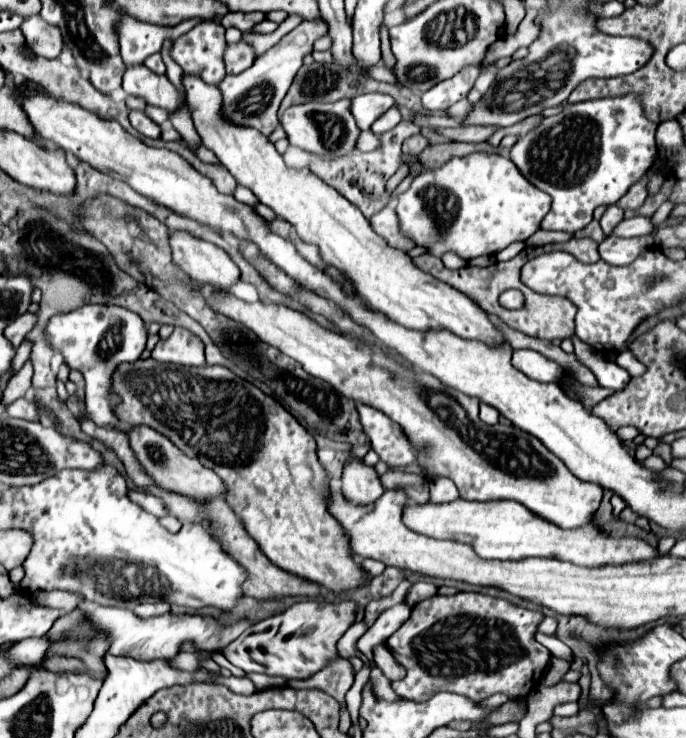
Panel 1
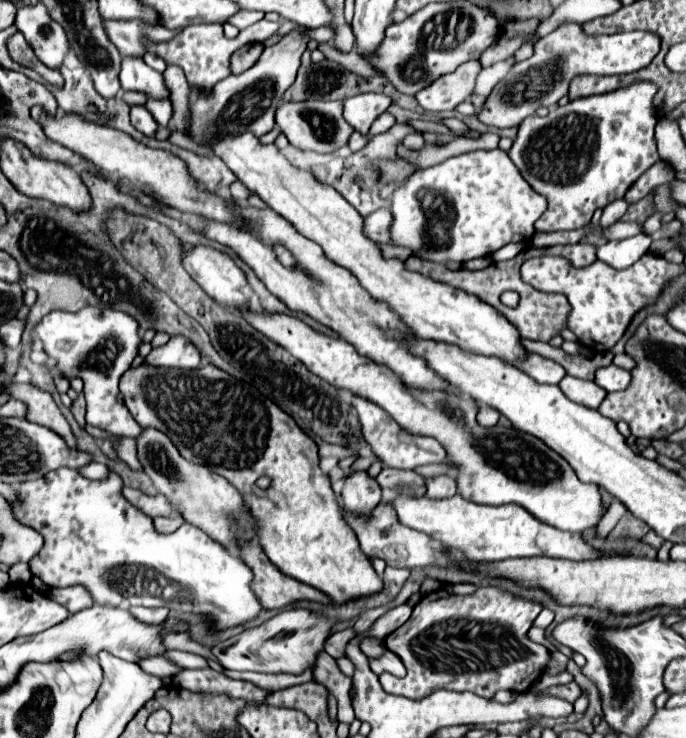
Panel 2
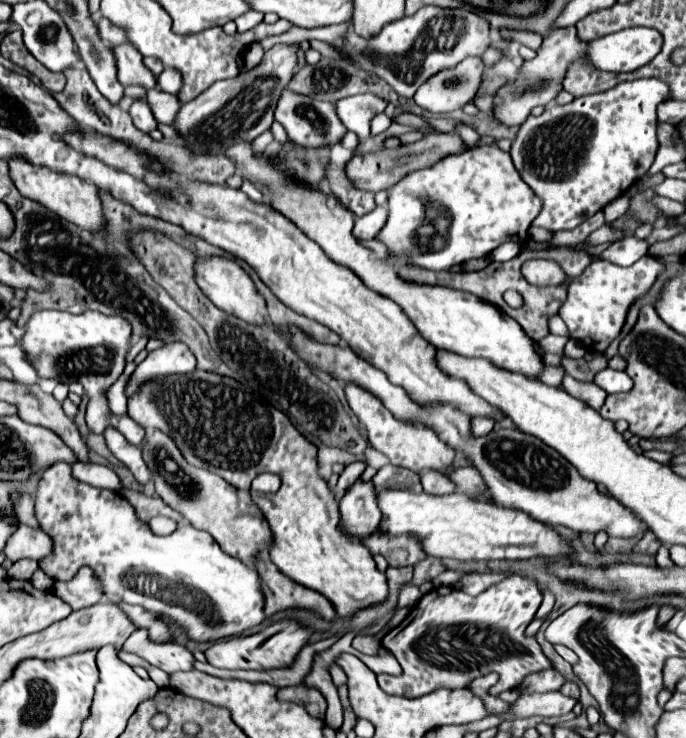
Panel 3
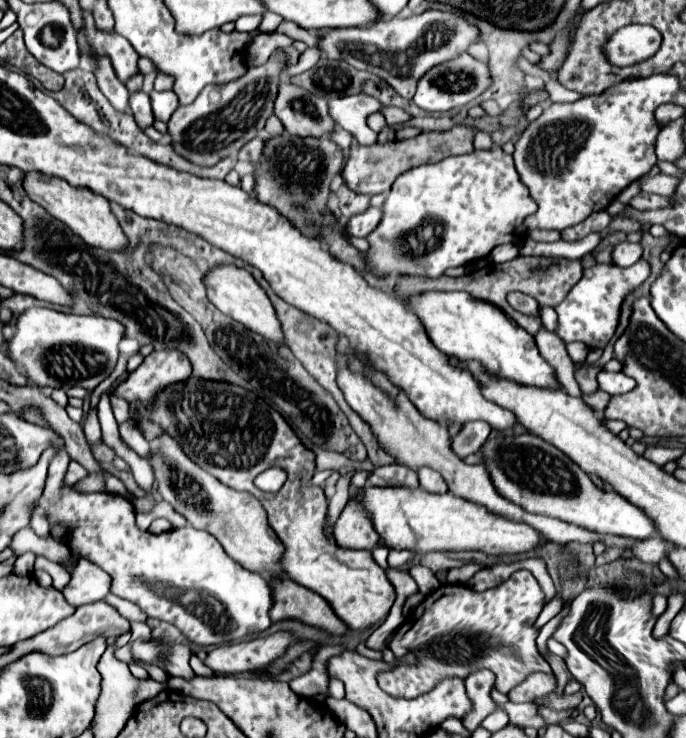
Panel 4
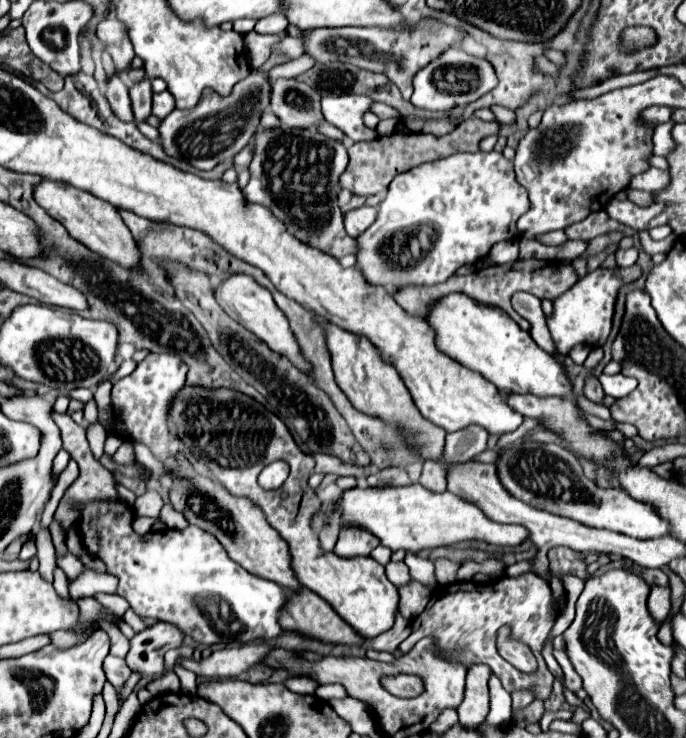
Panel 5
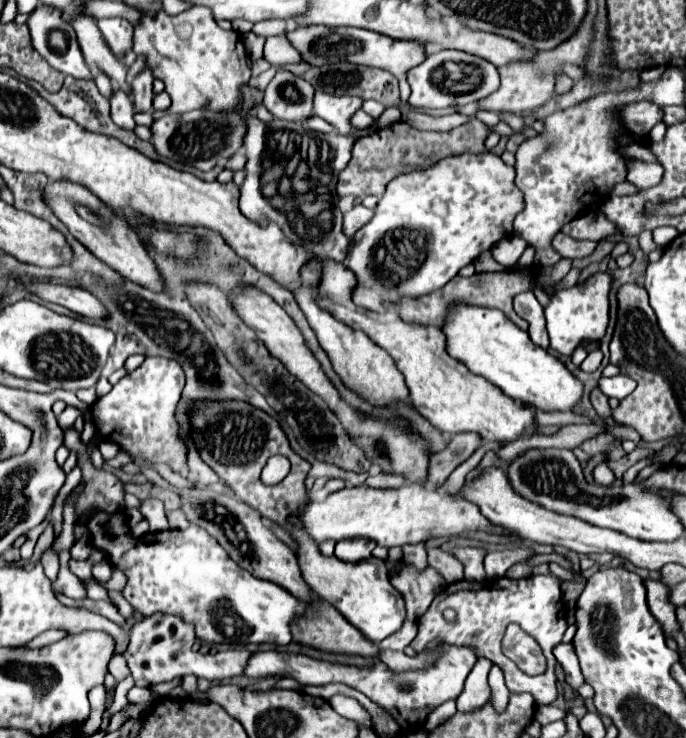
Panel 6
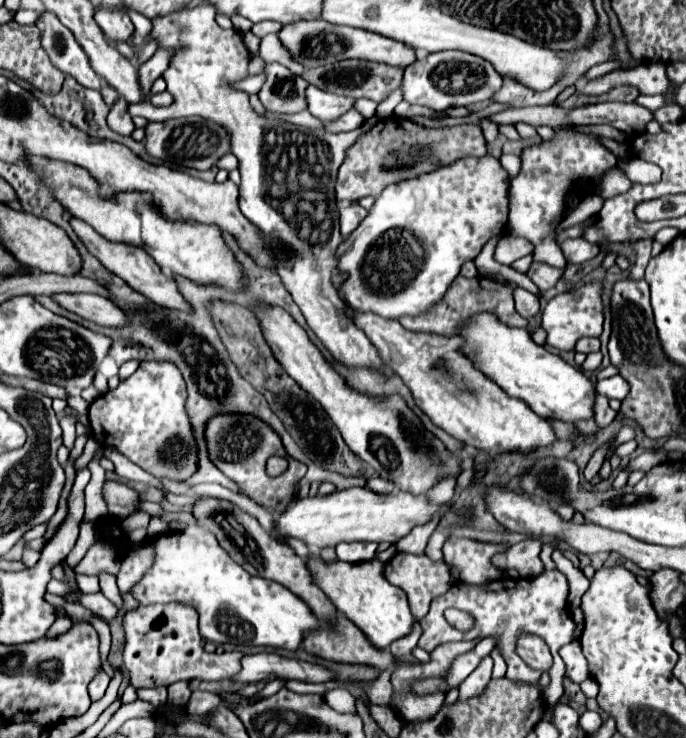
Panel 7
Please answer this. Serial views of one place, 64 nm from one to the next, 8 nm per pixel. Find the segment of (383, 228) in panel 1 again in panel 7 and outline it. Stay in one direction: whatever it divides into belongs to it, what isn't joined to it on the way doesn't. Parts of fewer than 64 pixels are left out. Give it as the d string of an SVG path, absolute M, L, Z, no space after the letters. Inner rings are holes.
M354 202L350 208L340 210L340 226L342 226L342 236L350 236L354 232L354 228L358 228L360 220L364 220L364 216L368 216L368 210L364 210L358 202Z

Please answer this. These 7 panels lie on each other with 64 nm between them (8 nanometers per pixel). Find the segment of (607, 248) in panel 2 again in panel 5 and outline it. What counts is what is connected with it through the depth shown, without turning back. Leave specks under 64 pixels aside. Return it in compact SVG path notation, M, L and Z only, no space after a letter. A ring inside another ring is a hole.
M628 248L628 250L616 250L616 264L618 266L632 266L638 260L638 248Z

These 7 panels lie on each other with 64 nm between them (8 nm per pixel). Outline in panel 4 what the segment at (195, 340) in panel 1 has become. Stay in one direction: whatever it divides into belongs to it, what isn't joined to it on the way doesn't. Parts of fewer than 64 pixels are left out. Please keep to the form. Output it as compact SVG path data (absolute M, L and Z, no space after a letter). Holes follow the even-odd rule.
M156 350L144 358L124 384L116 388L116 394L128 402L142 400L148 404L160 388L186 380L190 372L192 364L180 350Z

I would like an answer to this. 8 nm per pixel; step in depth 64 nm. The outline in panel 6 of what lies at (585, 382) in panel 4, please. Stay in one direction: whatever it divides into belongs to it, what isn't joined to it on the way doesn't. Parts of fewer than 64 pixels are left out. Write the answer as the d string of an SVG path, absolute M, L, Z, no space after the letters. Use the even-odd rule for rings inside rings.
M598 386L590 392L590 402L592 402L592 406L594 406L594 410L598 412L598 416L600 418L604 418L604 416L610 416L610 406L608 406L608 396L604 396L600 390L598 390Z

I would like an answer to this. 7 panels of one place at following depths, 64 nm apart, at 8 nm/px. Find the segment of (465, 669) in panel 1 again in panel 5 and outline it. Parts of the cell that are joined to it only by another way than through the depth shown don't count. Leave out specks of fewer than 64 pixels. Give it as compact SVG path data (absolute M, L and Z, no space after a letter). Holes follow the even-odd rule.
M532 572L520 576L502 576L490 584L474 584L474 582L456 582L452 586L440 586L434 590L426 610L418 616L420 624L410 632L410 636L398 646L400 652L408 652L420 638L430 636L438 646L440 654L444 654L450 662L464 664L466 668L474 664L486 664L500 678L502 686L512 692L518 688L546 686L546 698L550 696L554 676L548 670L542 658L542 644L552 628L554 618L550 616L552 588ZM502 626L510 626L510 636L526 644L538 660L538 668L530 674L520 672L510 662L506 662L496 648L498 630ZM396 674L396 676L384 676L384 680L380 680L384 684L384 688L400 698L414 698L424 690L422 678L414 676L414 674Z

